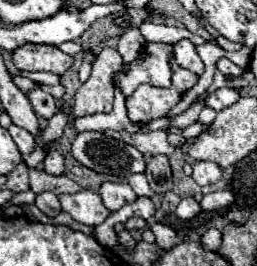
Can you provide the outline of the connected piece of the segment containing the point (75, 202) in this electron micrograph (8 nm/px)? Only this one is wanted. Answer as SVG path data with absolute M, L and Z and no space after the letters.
M80 190L76 194L60 194L58 198L60 198L62 208L74 220L78 220L82 224L98 226L110 216L110 210L102 204L100 194L94 190Z

